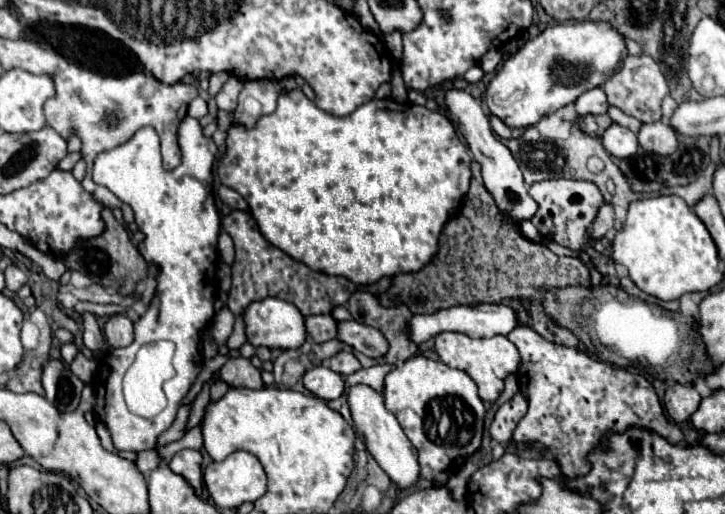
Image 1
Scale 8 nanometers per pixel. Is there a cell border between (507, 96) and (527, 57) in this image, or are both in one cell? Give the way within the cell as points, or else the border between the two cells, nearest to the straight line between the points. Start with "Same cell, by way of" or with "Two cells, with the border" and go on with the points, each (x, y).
Same cell, by way of (516, 77)

